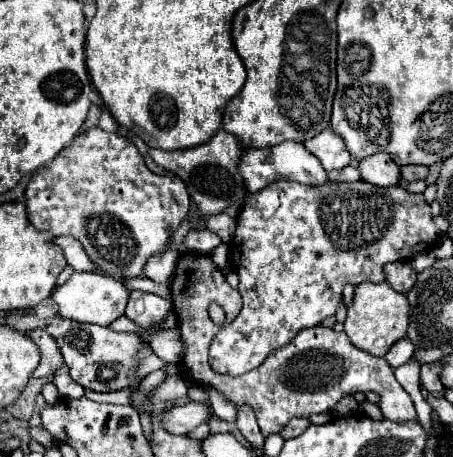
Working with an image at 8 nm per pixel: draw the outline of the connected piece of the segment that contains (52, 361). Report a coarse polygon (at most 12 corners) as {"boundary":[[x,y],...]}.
{"boundary":[[48,332],[28,336],[42,352],[36,378],[52,376],[64,364],[56,340]]}

